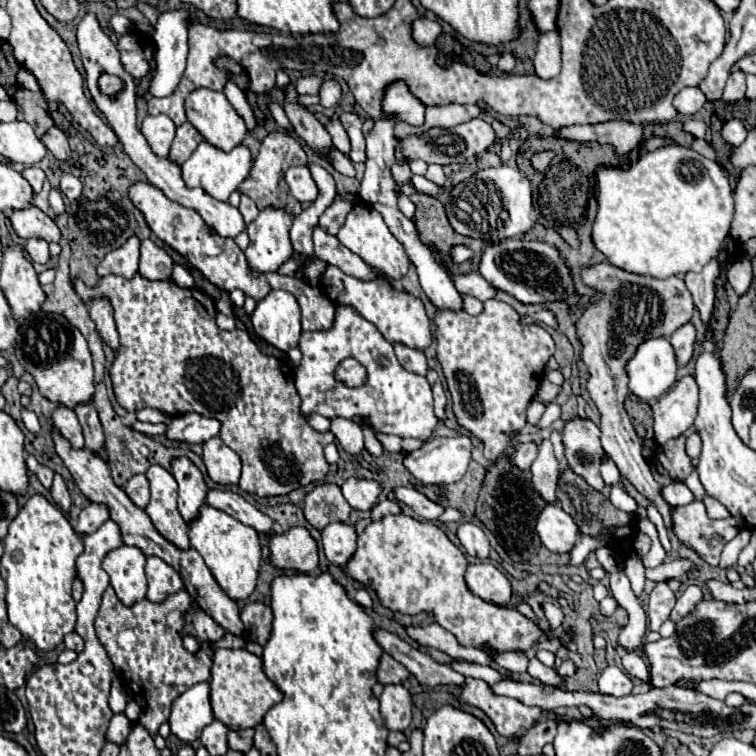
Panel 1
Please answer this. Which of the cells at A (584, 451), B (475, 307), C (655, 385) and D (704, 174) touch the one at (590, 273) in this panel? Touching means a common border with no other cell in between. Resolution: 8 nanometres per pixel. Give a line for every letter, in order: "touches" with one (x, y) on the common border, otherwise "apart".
A: touches (600, 442)
B: apart
C: touches (633, 355)
D: touches (642, 275)

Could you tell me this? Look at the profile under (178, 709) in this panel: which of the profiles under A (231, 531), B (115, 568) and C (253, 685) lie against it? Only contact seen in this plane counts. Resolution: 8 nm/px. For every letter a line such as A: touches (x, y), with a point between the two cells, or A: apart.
A: apart
B: apart
C: touches (210, 701)

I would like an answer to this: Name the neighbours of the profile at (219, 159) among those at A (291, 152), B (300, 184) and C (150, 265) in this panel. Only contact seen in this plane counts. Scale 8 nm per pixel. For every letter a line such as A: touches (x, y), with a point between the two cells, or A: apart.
A: touches (246, 177)
B: apart
C: apart

